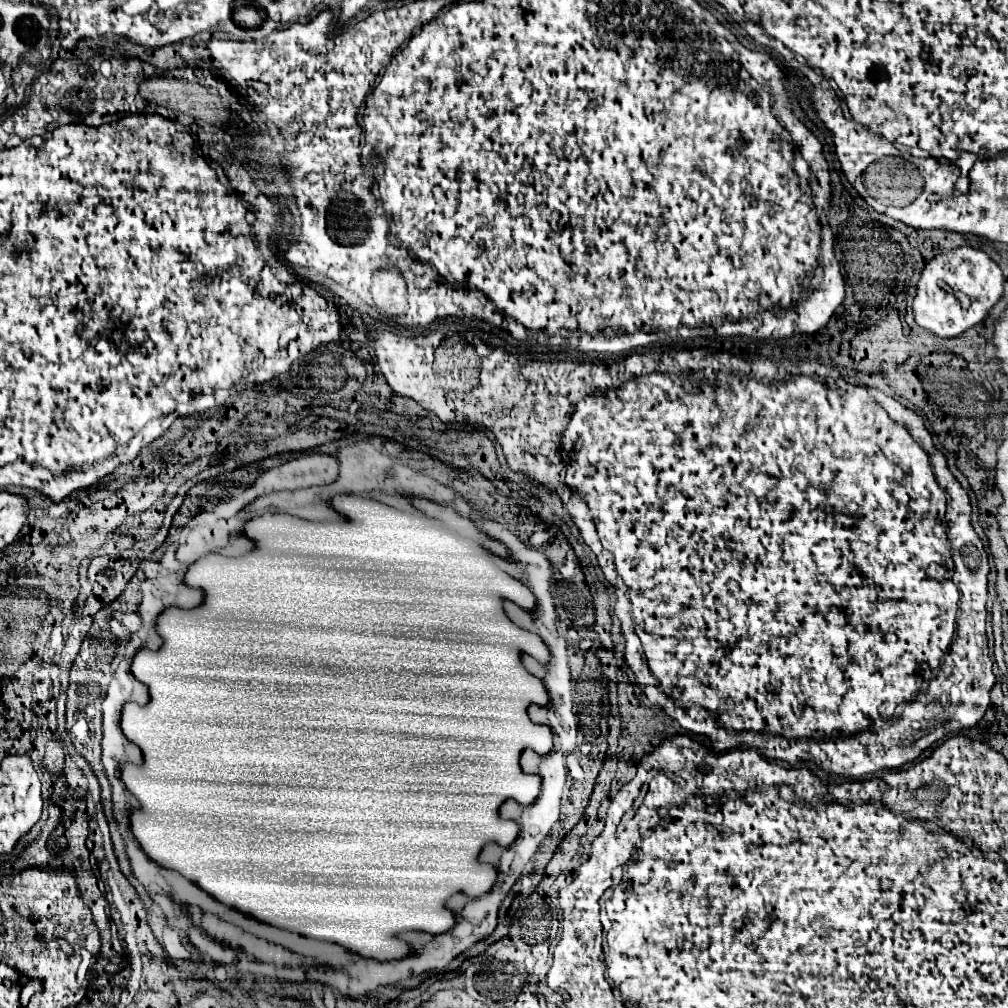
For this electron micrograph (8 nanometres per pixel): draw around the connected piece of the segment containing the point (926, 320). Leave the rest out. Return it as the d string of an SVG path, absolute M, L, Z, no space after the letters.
M958 247L942 251L930 259L920 275L916 297L912 301L914 319L920 327L932 331L938 337L956 337L966 329L978 325L992 305L1002 297L1004 277L1000 267L980 249Z

